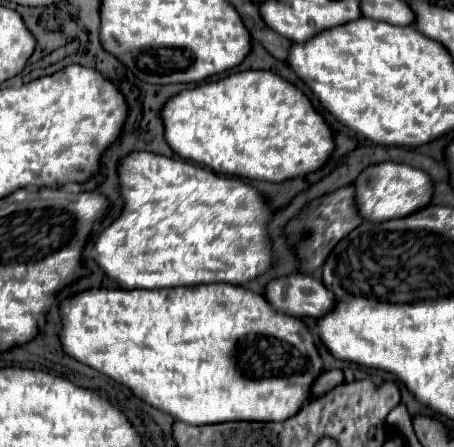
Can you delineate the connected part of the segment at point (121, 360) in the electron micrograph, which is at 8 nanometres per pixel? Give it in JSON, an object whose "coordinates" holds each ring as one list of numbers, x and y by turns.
{"coordinates":[[211,283,211,285,195,285,195,287,179,287,179,289,91,289,83,291,71,299,65,299,59,309,59,327,61,327,61,341,65,351,75,357,77,361,99,369,99,373,127,385,137,397,147,401,149,405,169,413,177,421,189,423,189,425,211,425,211,423,227,423,227,421,287,421,289,417,297,415,299,409,311,401,311,383,317,381,317,377,323,373,323,359,319,355,319,349,313,341,313,335,309,333,307,325,291,317,287,313,277,311,267,303,267,299,259,293,253,293,239,285,229,283]]}

